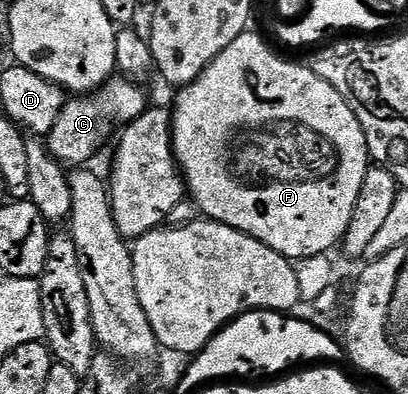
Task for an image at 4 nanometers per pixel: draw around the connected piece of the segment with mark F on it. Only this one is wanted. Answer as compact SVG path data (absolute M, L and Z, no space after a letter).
M244 31L237 37L237 41L221 49L221 53L217 53L213 62L193 82L178 88L179 96L176 97L175 107L171 111L171 148L175 151L175 161L182 174L186 194L190 202L199 208L200 216L212 223L229 225L292 261L327 255L330 247L340 246L347 226L351 223L361 185L365 181L369 166L365 133L345 97L341 97L341 93L337 93L337 89L329 85L329 81L321 78L310 66L302 67L299 63L282 59L277 52L271 51L270 45L261 36L254 35L253 31Z

